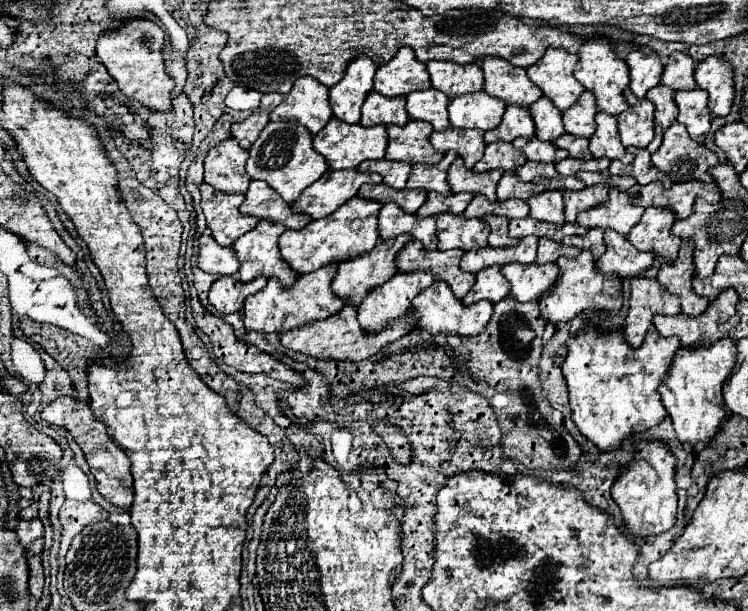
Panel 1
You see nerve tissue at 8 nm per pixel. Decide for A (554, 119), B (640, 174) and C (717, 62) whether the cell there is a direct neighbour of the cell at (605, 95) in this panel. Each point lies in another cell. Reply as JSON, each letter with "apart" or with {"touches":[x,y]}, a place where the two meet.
{"A":"apart","B":"apart","C":"apart"}

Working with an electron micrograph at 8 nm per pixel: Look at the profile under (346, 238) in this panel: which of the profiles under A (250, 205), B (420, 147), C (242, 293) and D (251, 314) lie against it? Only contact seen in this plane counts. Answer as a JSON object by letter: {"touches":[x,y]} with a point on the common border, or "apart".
{"A":{"touches":[301,228]},"B":"apart","C":"apart","D":{"touches":[319,268]}}

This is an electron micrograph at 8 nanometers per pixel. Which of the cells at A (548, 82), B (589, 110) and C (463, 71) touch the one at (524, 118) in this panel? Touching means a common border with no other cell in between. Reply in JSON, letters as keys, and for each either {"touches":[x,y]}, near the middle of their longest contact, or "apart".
{"A":"apart","B":"apart","C":"apart"}

